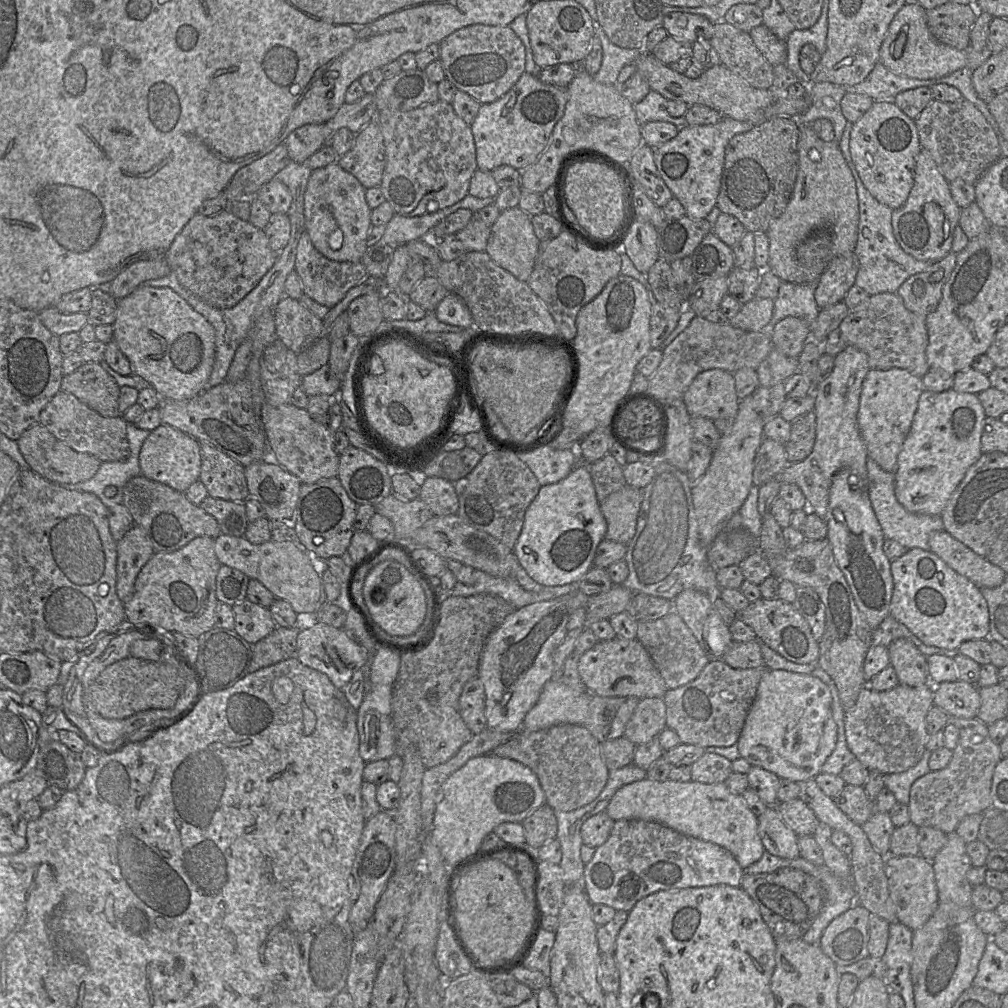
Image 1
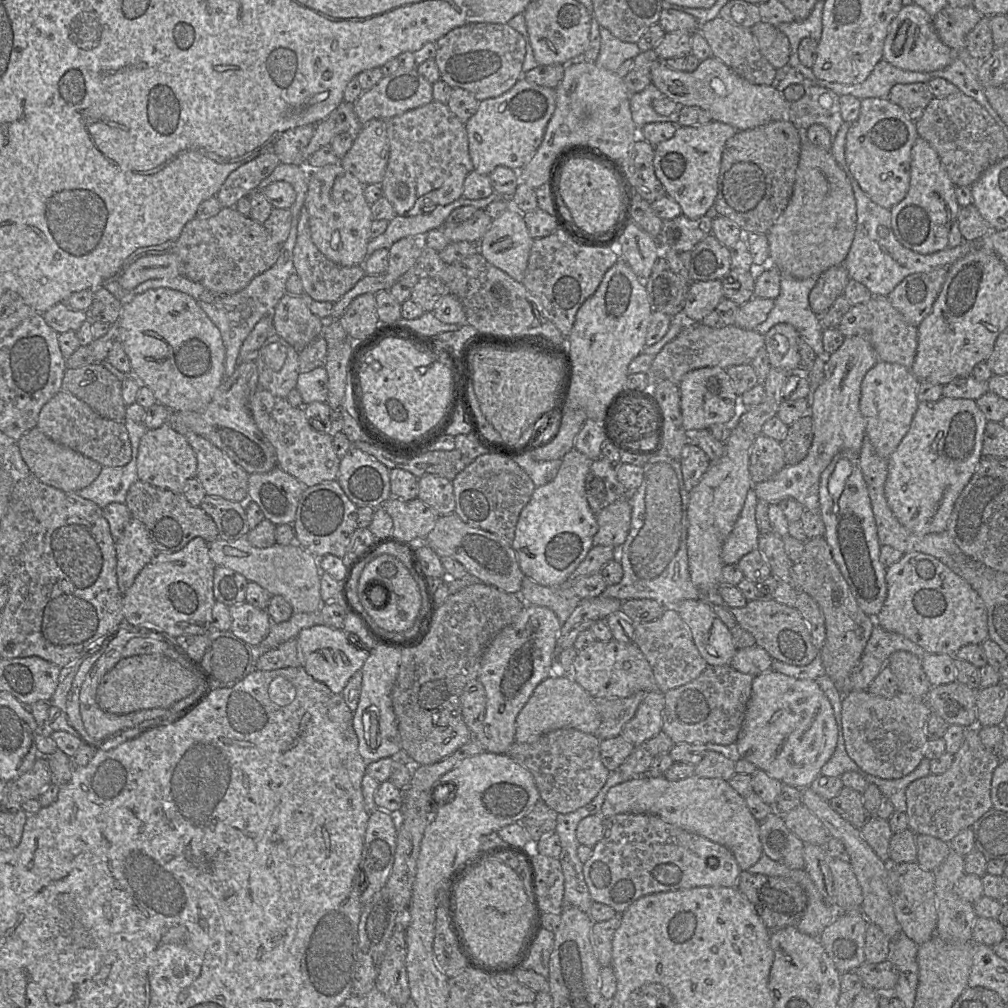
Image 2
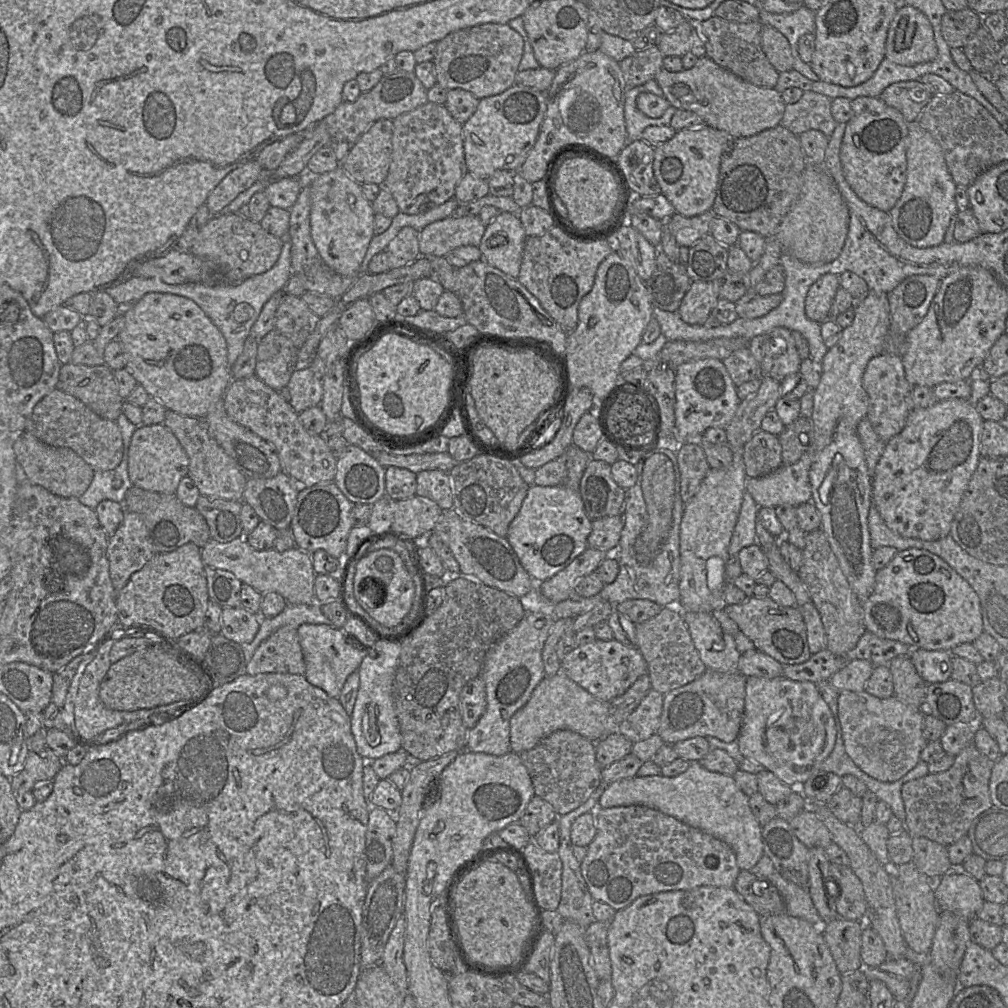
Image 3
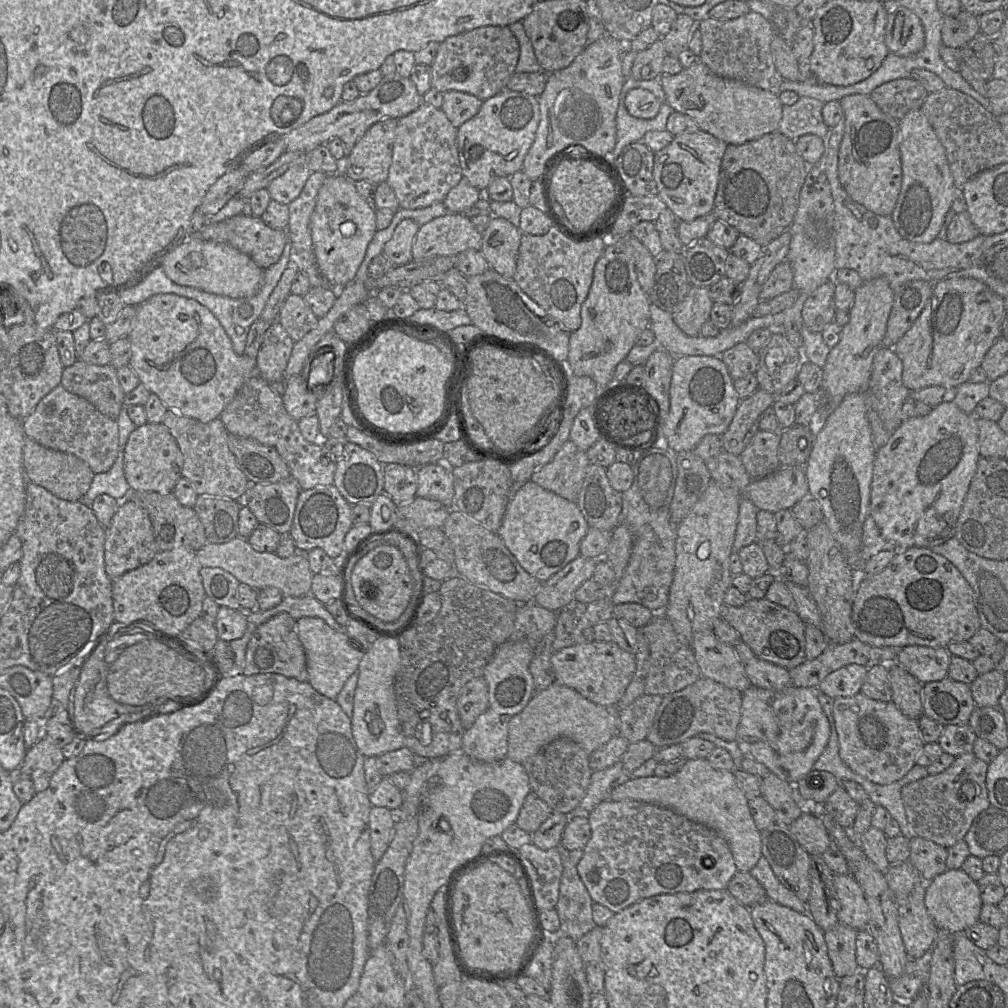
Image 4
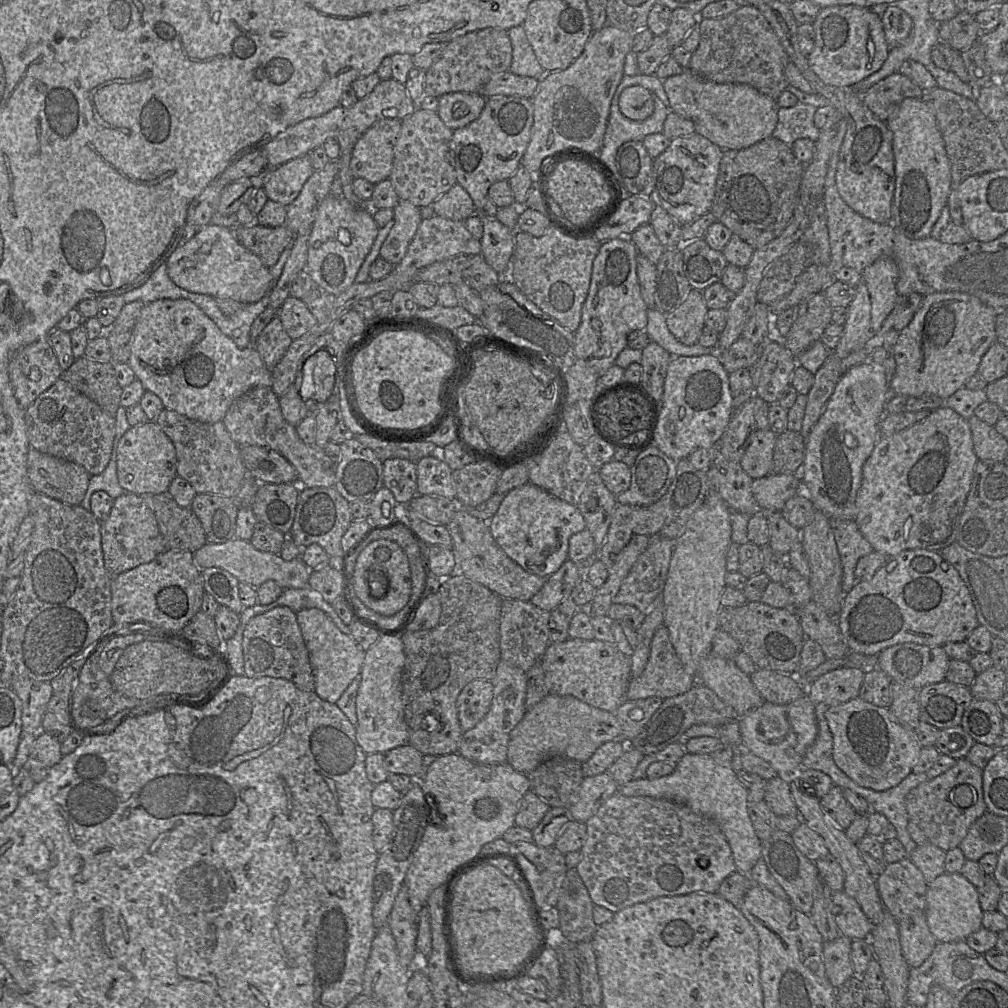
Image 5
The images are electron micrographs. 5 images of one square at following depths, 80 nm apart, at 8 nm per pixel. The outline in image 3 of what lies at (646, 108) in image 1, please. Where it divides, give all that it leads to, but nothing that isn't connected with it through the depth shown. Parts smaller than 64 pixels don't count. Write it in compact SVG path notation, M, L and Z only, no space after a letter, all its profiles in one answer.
M649 80L640 86L628 87L626 89L624 119L628 142L641 139L642 132L649 126L668 126L675 110L677 110L670 105L659 118L649 118L645 116L636 106L636 98L643 92L650 92L658 97L664 97L664 93L656 80Z

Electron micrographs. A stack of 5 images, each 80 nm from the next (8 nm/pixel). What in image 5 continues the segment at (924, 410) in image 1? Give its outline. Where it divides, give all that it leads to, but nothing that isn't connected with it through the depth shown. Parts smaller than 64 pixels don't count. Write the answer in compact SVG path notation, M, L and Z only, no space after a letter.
M942 405L932 410L924 420L878 439L862 467L854 521L873 550L888 557L915 548L940 552L957 540L960 516L977 462L968 420L948 406Z

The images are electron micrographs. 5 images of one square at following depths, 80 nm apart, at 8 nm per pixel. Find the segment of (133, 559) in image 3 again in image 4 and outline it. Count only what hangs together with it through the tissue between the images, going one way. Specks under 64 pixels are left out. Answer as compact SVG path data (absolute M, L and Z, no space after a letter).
M130 498L121 501L105 529L104 565L107 576L113 582L124 573L148 563L158 552L147 511Z

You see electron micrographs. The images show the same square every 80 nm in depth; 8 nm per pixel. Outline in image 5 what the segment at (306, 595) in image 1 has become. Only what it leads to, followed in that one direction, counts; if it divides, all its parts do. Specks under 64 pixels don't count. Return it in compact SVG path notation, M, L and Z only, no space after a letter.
M230 539L224 543L205 543L193 553L194 561L200 569L209 567L222 568L254 588L267 580L275 581L282 589L309 587L308 581L311 569L300 557L286 561L279 554L259 551L249 540Z

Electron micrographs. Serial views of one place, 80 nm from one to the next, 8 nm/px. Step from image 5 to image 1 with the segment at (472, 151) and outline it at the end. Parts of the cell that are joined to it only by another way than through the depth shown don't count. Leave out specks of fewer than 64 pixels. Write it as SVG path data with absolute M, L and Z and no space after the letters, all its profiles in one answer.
M524 72L503 96L481 104L470 125L478 170L492 172L501 165L508 165L523 171L535 163L547 147L555 124L564 114L566 103L566 88L545 84L536 75Z

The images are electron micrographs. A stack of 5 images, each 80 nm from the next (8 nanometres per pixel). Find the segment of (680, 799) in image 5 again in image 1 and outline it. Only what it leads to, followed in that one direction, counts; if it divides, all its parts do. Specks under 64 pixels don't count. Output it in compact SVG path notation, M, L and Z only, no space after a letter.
M646 777L617 790L605 811L614 821L637 819L656 822L685 836L717 844L728 850L743 869L757 862L765 851L758 835L757 817L749 809L743 797L733 794L725 783L705 784L694 781L677 782L671 780L659 782Z

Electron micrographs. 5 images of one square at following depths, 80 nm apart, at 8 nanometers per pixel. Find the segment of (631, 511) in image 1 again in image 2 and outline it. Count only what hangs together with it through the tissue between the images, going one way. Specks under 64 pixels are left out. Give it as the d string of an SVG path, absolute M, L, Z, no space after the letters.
M621 497L595 514L598 531L593 545L610 546L619 549L625 542L631 524L631 505L628 497Z

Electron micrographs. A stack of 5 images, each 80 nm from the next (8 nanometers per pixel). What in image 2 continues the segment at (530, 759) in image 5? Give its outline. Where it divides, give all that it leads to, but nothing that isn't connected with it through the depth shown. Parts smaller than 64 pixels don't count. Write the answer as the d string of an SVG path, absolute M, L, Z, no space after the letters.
M554 673L538 684L517 715L515 742L534 741L541 735L560 728L573 728L584 733L595 734L599 725L600 715L597 710L597 699L589 695L574 680Z

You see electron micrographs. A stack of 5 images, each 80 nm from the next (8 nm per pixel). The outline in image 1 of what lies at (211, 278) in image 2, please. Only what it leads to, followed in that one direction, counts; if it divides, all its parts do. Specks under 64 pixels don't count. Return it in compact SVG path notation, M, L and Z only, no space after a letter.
M228 208L212 216L196 213L175 237L164 260L183 287L210 306L226 309L257 286L277 256L264 230L238 218Z

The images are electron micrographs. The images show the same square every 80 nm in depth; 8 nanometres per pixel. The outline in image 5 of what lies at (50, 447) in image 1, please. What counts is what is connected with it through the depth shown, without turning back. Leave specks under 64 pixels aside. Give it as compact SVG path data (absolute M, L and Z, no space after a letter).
M31 447L28 451L27 474L34 492L69 505L80 505L91 477L82 465Z

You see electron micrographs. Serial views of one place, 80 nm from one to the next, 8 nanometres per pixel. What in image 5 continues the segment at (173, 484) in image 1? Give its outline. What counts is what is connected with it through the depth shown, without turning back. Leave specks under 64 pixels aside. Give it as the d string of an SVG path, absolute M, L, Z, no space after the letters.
M155 421L130 426L117 447L117 477L126 493L157 495L166 493L177 476L176 451L172 441Z

